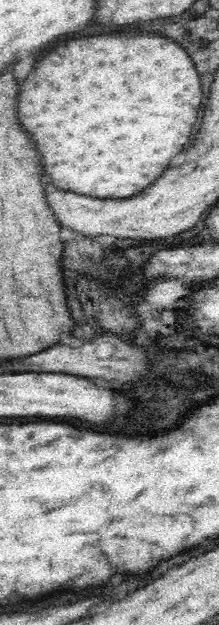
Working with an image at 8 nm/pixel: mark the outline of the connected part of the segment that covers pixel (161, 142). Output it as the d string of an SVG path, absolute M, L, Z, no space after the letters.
M100 35L100 37L86 37L86 39L72 39L68 43L58 45L52 53L48 53L42 61L36 63L34 71L30 73L28 81L22 85L20 95L18 95L18 103L16 103L16 117L18 123L22 127L22 131L30 137L38 157L40 157L40 165L42 171L50 177L50 181L64 189L64 191L75 192L80 195L98 199L126 199L142 192L148 185L156 182L156 179L168 169L172 157L176 153L180 153L184 149L184 145L188 143L194 123L196 123L196 115L198 109L202 105L202 91L200 91L202 83L198 79L198 73L194 69L194 63L190 61L190 57L184 53L182 47L178 47L174 41L164 39L164 37L142 37L142 35L134 35L134 37L118 37L118 35Z

